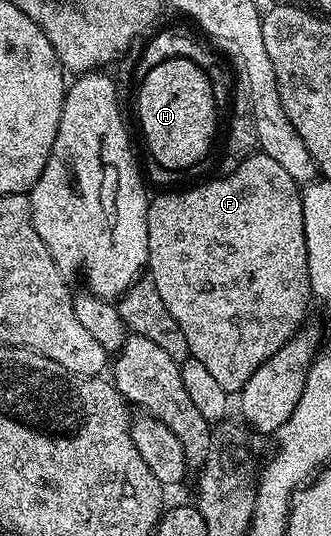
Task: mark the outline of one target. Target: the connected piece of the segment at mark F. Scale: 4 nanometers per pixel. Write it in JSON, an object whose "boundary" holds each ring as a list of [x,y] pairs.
{"boundary":[[[257,151],[246,158],[233,174],[216,175],[213,181],[205,185],[196,185],[193,189],[180,189],[177,193],[160,193],[148,202],[148,264],[147,276],[154,279],[154,287],[158,287],[158,295],[162,295],[162,303],[166,303],[166,311],[174,315],[178,327],[182,327],[182,335],[186,335],[188,352],[191,360],[202,363],[210,371],[211,377],[229,395],[239,394],[246,387],[250,375],[284,346],[295,333],[301,332],[304,316],[308,313],[308,301],[312,297],[310,275],[308,274],[308,256],[306,255],[306,231],[302,223],[302,189],[278,162],[270,159],[270,155]]]}

